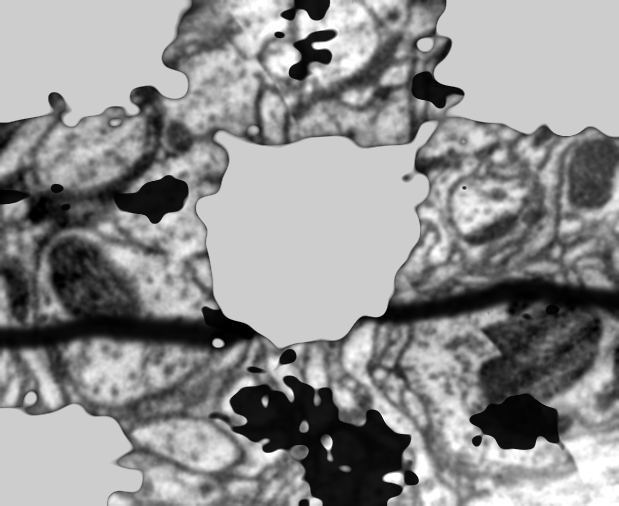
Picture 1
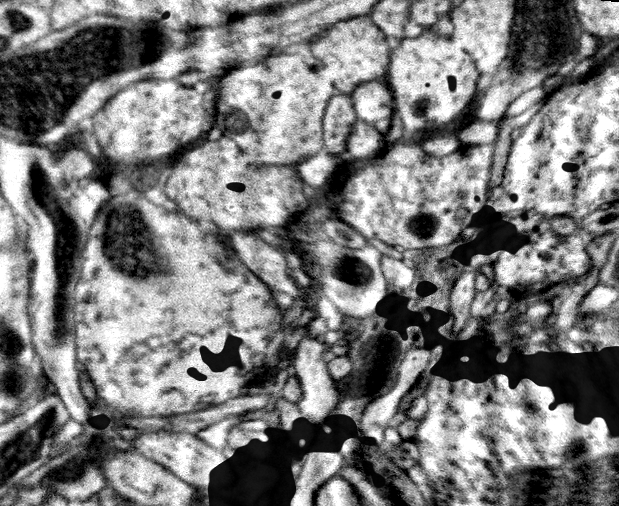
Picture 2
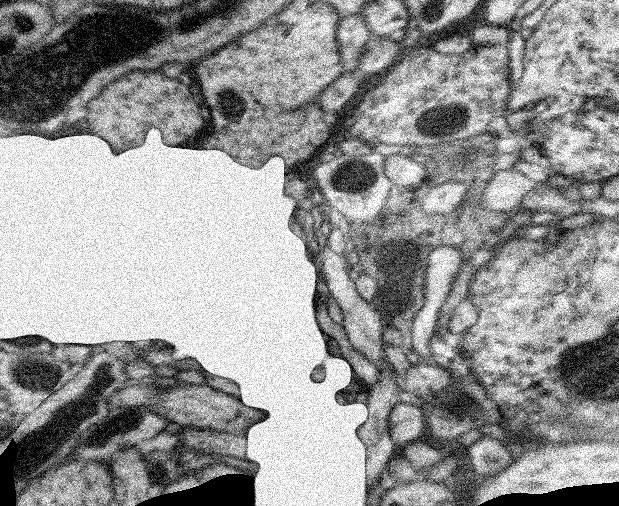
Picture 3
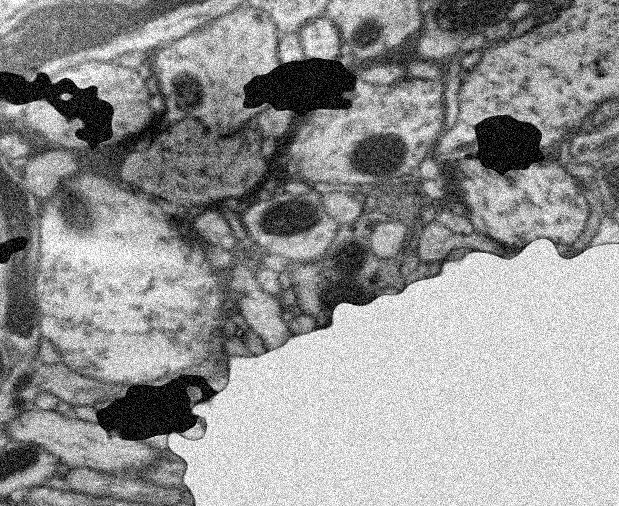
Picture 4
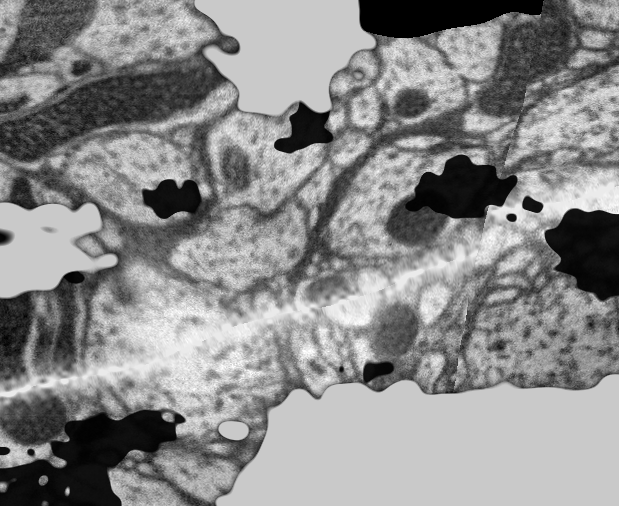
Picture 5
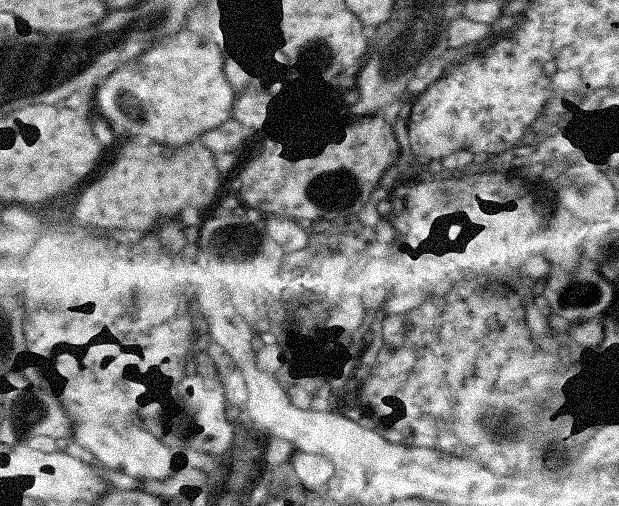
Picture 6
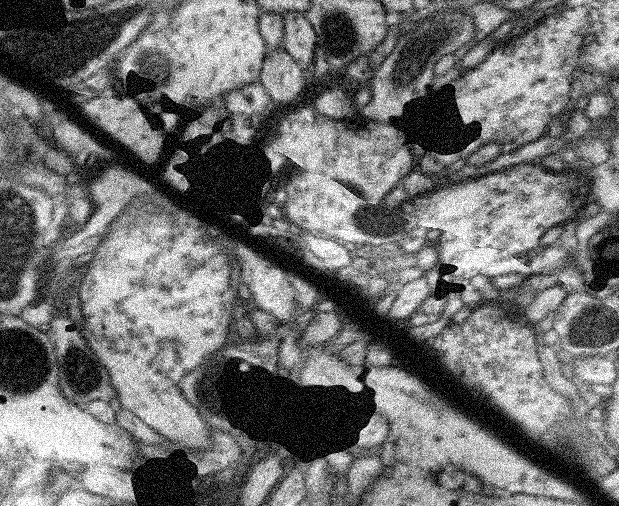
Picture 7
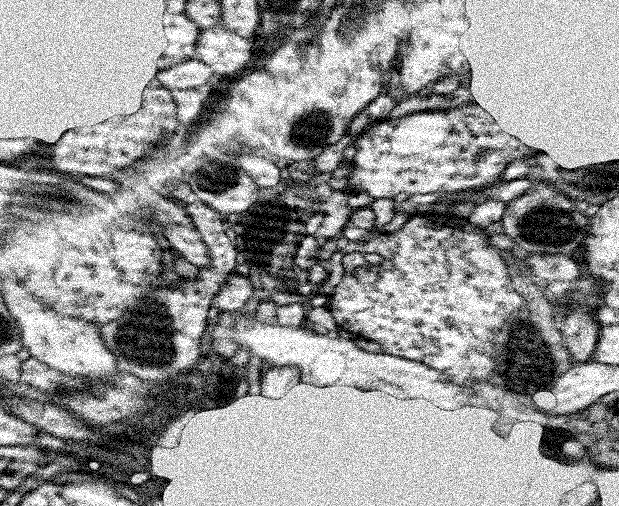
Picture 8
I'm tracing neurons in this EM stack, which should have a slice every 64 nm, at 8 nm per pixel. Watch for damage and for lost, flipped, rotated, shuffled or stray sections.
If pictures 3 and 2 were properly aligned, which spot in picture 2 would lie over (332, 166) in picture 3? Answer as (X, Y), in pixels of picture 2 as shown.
(319, 247)

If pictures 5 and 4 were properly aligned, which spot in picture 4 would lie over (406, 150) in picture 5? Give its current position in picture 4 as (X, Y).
(366, 85)

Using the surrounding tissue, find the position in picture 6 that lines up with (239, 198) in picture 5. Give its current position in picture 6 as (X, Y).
(144, 138)

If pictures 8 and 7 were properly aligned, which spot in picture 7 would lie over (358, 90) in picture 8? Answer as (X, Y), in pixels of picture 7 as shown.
(385, 170)

